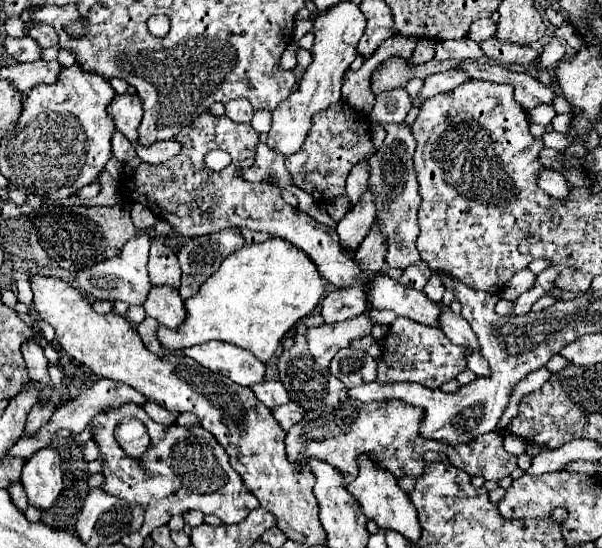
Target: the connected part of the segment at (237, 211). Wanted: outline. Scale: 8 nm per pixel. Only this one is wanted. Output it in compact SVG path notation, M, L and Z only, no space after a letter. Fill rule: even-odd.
M206 110L200 114L200 118L196 118L196 122L180 130L174 140L182 146L176 158L160 166L148 166L146 162L140 162L136 176L124 178L122 192L128 196L124 198L128 204L138 202L148 206L156 218L168 222L176 234L186 238L226 228L250 228L288 238L314 260L320 274L336 288L348 288L362 278L360 264L354 258L356 250L344 250L336 230L314 220L300 208L286 204L280 194L280 186L268 186L268 182L248 182L240 178L240 162L244 158L254 158L256 146L260 142L258 132L250 124L236 124L226 116L214 116ZM214 148L220 148L232 156L230 166L220 172L214 172L204 164L206 154Z

